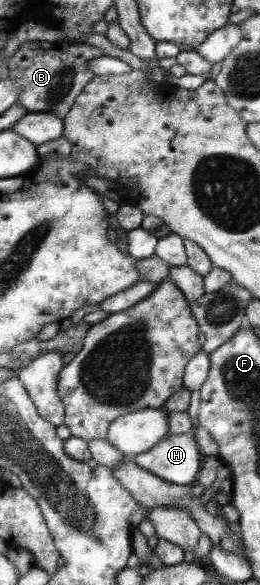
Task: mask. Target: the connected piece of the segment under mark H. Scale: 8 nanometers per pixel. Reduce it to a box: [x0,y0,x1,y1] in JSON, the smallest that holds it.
[132,391,201,485]

